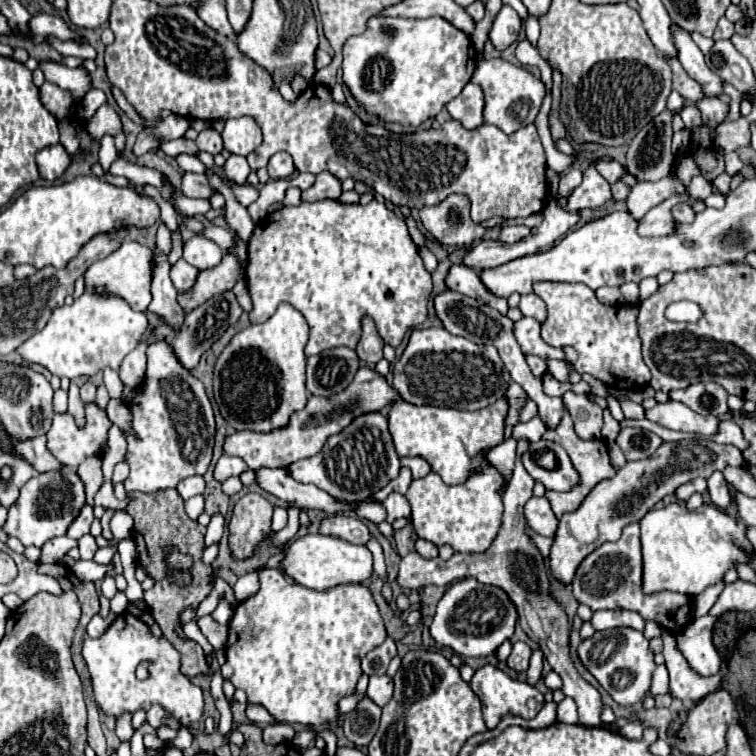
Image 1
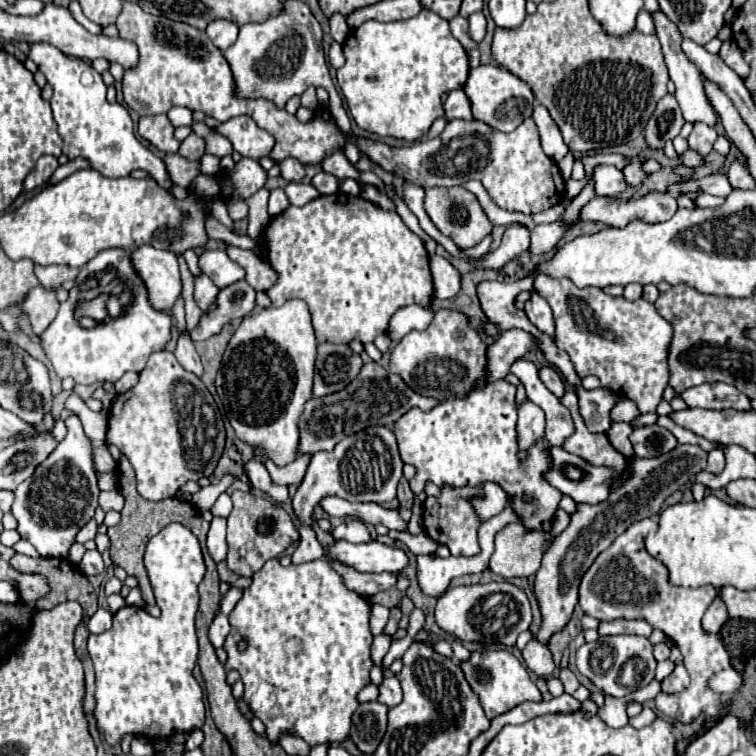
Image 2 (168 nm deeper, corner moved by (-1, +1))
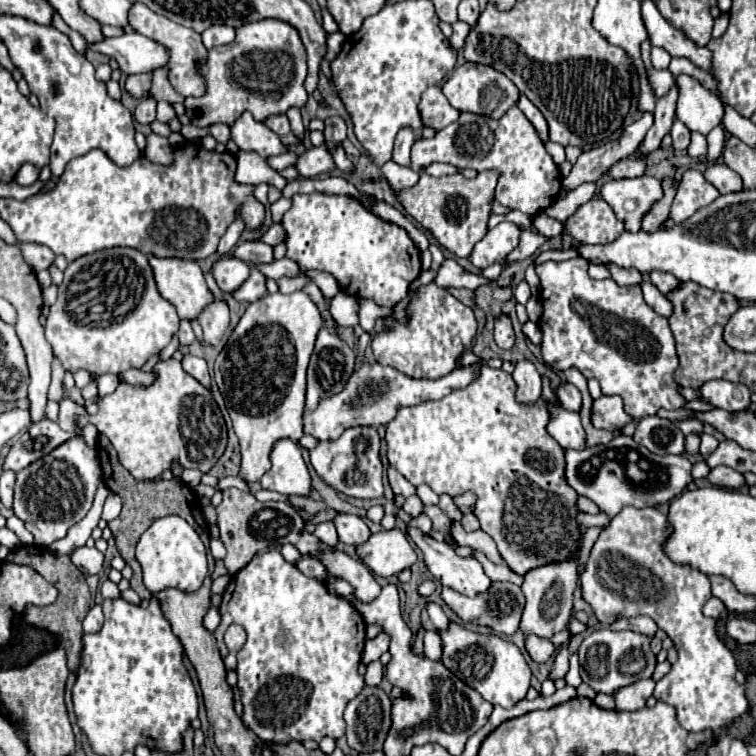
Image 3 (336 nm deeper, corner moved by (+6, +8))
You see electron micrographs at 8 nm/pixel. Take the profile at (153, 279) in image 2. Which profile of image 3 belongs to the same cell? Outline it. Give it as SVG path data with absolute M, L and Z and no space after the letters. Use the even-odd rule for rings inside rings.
M150 257L150 265L160 295L176 305L180 319L194 321L206 305L214 303L214 295L196 261Z

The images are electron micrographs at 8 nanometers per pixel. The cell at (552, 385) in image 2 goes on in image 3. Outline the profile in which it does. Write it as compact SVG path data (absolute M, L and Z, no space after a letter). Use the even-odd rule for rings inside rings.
M570 383L560 385L556 395L558 395L564 409L570 409L570 411L576 411L576 413L582 409L582 395L574 385L570 385Z

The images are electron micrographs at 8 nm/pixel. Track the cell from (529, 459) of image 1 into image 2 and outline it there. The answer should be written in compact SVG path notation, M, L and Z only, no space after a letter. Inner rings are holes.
M549 446L549 456L553 460L553 468L545 472L545 480L549 480L549 484L561 494L571 496L575 502L587 504L599 504L607 498L611 488L611 482L607 482L611 476L609 468L595 468L579 456L565 452L561 446ZM563 466L575 466L577 480L563 476Z

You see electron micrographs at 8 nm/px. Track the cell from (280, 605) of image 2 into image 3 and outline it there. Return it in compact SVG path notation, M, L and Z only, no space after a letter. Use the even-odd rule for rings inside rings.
M266 551L256 555L246 567L232 575L228 589L220 603L222 623L214 631L220 653L228 655L224 631L236 623L246 631L246 643L238 651L238 689L242 693L242 721L264 741L322 741L324 737L342 737L346 723L342 719L344 707L354 699L362 687L364 677L358 675L360 655L366 641L366 625L360 613L342 597L328 593L326 583L306 577L296 565L288 563L280 551Z

